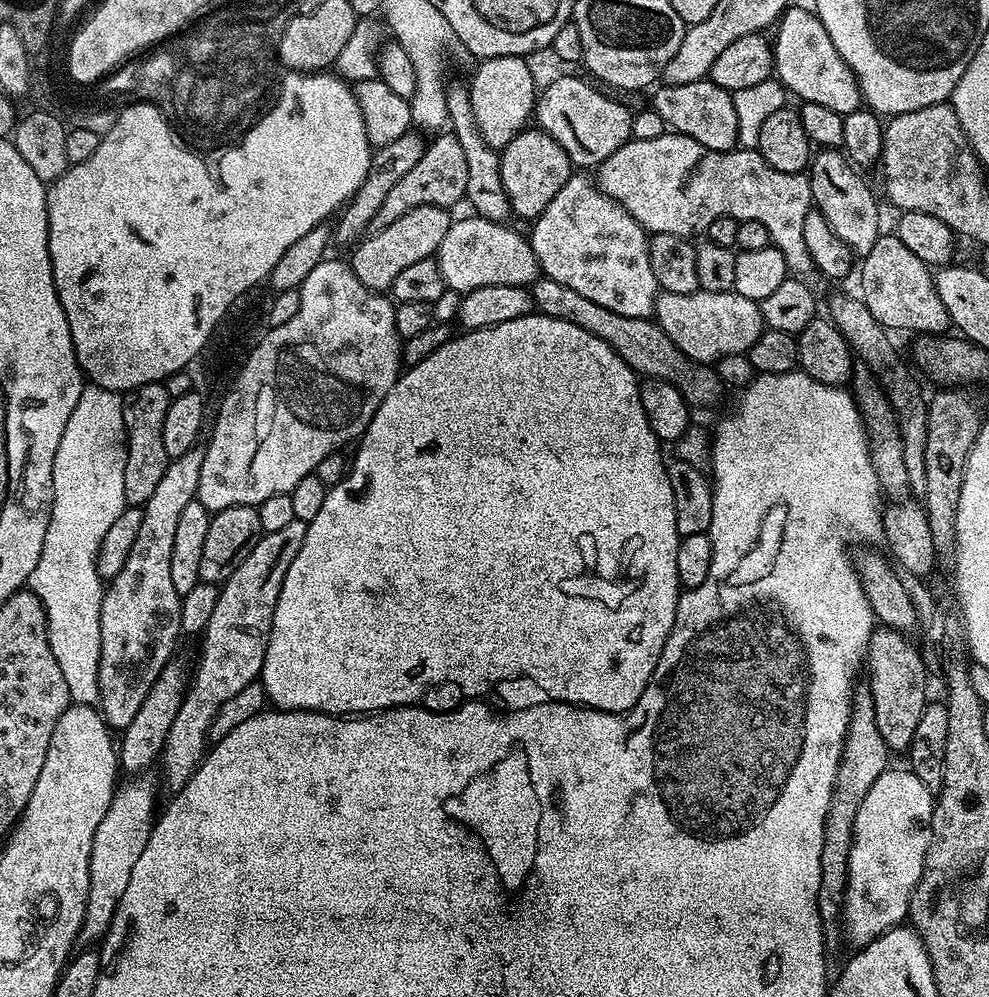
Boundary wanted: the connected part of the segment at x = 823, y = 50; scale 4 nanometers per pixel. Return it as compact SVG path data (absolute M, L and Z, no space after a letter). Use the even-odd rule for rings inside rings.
M789 7L775 32L774 76L791 95L793 92L797 96L797 101L830 106L839 116L861 111L862 97L856 76L838 50L834 50L834 42L830 42L830 34L826 34L826 26L822 26L815 11Z

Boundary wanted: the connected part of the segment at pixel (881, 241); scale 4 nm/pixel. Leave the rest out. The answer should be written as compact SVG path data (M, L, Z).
M880 235L874 246L870 246L870 254L859 261L858 272L859 268L859 300L882 327L915 334L944 334L949 331L950 321L946 306L942 306L942 298L938 298L933 269L924 264L922 258L910 251L896 235Z

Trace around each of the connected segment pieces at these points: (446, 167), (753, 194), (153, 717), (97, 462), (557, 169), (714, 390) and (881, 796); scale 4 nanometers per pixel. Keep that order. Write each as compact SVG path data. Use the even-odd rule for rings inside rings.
M440 134L433 140L436 141L433 144L431 141L425 147L422 158L418 158L418 163L414 165L414 170L402 174L402 178L394 182L390 194L386 194L386 202L382 202L382 210L378 210L378 214L374 214L370 222L369 233L386 230L390 222L402 218L402 214L406 214L406 210L414 210L414 206L451 209L452 204L458 203L459 200L461 203L465 199L464 191L468 175L466 174L466 153L462 151L462 142L458 142L458 138L451 134Z
M671 130L663 132L658 138L648 141L627 140L622 147L614 150L610 158L598 165L598 183L610 198L617 200L649 233L661 232L685 238L696 238L696 235L707 233L714 218L729 216L735 220L753 220L762 222L770 230L772 244L786 258L786 266L793 277L805 282L811 281L816 267L806 250L802 230L806 227L806 214L813 211L812 181L804 172L786 174L774 170L759 150L735 147L731 152L719 152L694 142L694 138L683 136Z
M169 662L164 667L162 674L150 686L150 694L146 694L146 702L134 714L134 722L122 729L121 738L118 740L118 764L128 774L144 774L152 763L161 759L166 742L166 734L170 734L170 725L174 723L174 717L178 714L178 706L184 701L186 691L186 672L176 665L176 662Z
M85 383L82 394L78 394L78 406L62 430L62 442L58 442L58 454L54 454L54 502L50 514L50 526L46 526L46 542L42 542L42 554L38 554L38 566L30 574L27 587L42 602L46 622L48 623L48 641L50 650L54 650L54 659L66 678L68 699L73 704L99 705L100 687L98 686L98 666L102 650L102 598L105 585L100 571L96 568L96 559L106 530L114 526L126 507L122 478L126 474L128 457L128 435L124 425L124 396L111 392L102 386Z
M528 126L519 132L500 152L500 174L502 190L506 190L508 201L512 207L512 216L535 221L536 217L550 206L550 198L566 186L566 182L574 175L574 165L571 158L550 138L550 134L541 132L539 127Z
M541 275L530 286L532 307L541 316L558 318L562 322L574 322L574 326L582 326L582 330L590 330L602 342L614 349L637 374L653 380L670 382L684 395L689 405L712 404L720 396L722 385L716 379L715 371L707 364L697 364L689 360L673 340L671 340L655 319L626 318L614 314L614 310L606 310L606 306L598 306L598 302L590 302L590 298L582 298L570 286L562 286L554 282L554 278Z
M889 770L877 778L874 786L870 786L870 794L866 794L856 815L856 837L852 839L848 863L848 890L842 905L842 932L846 940L856 944L852 946L868 944L883 932L897 927L903 921L900 919L909 915L912 891L920 881L928 847L932 841L933 807L934 793L926 790L926 786L922 786L922 782L918 782L918 778L910 770Z

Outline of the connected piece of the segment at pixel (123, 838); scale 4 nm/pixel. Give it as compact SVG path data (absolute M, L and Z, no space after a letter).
M132 778L129 779L132 780L129 784L121 783L117 787L106 810L106 818L102 818L102 822L98 822L98 830L94 830L90 854L90 890L84 924L80 928L81 941L99 941L107 933L118 902L122 894L126 894L126 885L130 883L130 870L134 862L138 862L142 850L146 850L146 842L152 837L154 813L157 811L156 788L144 779L148 778Z

